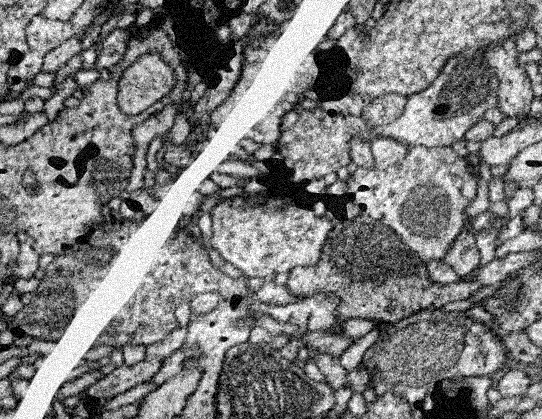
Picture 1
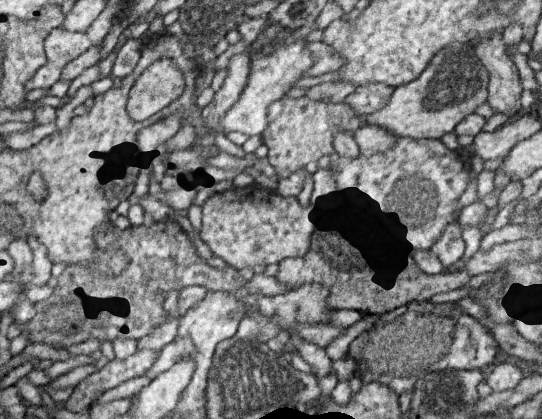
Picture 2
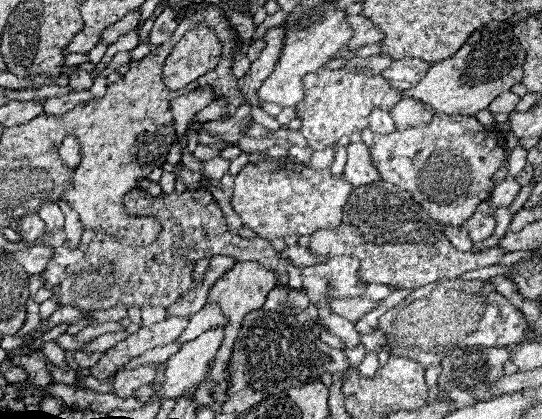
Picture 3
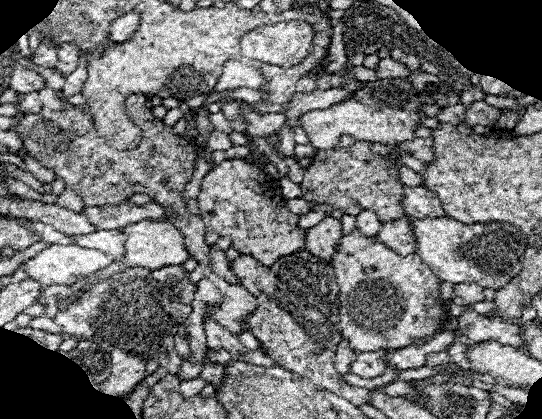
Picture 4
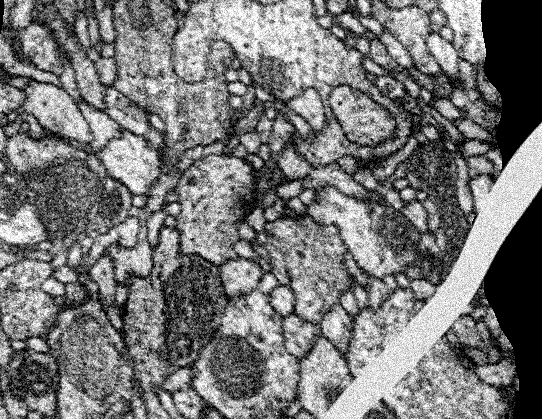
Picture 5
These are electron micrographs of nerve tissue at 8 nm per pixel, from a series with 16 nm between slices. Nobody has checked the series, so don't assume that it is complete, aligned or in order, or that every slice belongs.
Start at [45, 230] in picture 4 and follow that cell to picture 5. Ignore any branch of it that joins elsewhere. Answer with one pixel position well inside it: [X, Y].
[66, 77]

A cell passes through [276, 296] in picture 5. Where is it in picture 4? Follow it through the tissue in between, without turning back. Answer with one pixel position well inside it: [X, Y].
[367, 224]

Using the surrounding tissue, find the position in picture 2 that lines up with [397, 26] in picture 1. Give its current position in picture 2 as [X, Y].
[383, 16]

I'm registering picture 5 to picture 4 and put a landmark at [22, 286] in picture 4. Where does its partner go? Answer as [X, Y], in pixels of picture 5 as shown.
[10, 92]

